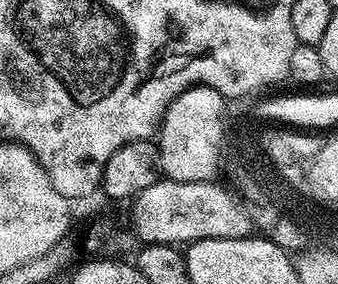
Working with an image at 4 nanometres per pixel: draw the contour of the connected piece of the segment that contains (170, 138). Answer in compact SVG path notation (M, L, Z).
M193 85L172 100L160 122L161 170L174 181L213 180L216 177L216 145L220 145L220 92L205 85Z

